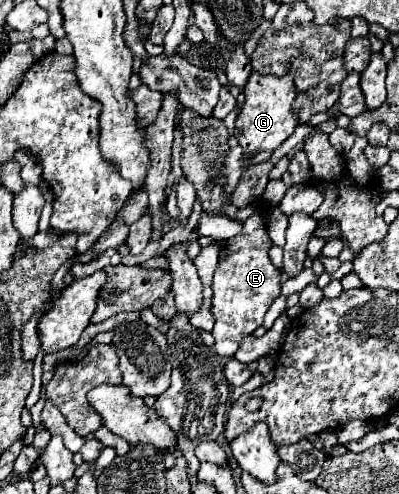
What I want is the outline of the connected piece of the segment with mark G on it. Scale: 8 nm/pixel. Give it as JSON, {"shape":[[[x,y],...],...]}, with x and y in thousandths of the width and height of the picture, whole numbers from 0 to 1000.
{"shape":[[[634,144],[624,168],[614,172],[614,213],[589,245],[589,281],[609,298],[614,310],[654,310],[689,306],[749,253],[744,225],[734,221],[734,200],[744,196],[744,180],[734,176],[734,156],[709,152],[659,152]]]}

